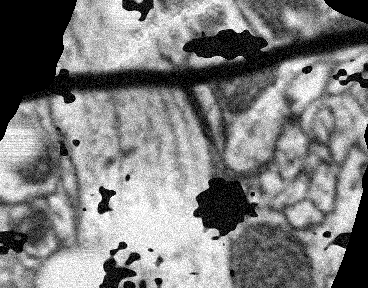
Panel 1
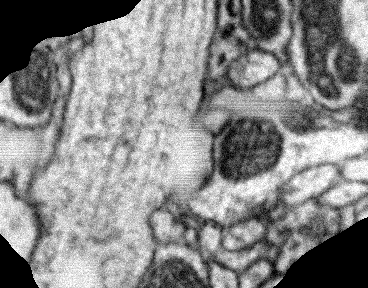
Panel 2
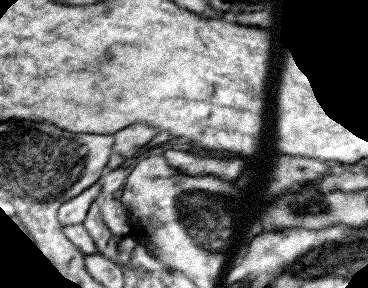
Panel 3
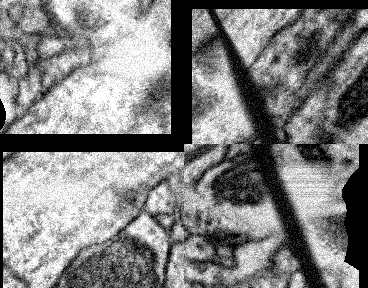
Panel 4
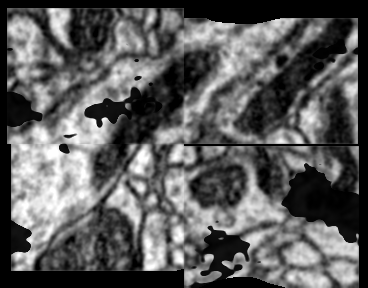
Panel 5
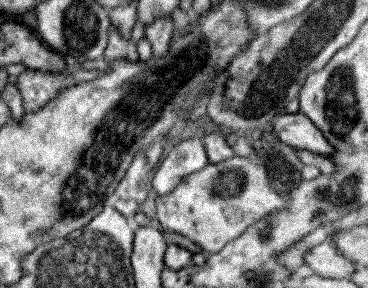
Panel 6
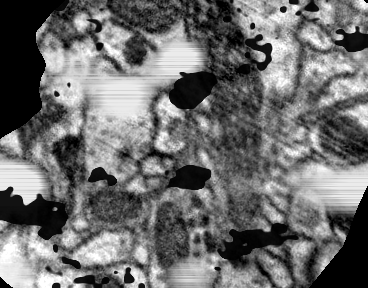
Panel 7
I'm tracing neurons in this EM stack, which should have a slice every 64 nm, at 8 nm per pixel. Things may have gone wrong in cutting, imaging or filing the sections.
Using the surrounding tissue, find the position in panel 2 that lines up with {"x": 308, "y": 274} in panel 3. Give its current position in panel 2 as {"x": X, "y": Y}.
{"x": 326, "y": 19}

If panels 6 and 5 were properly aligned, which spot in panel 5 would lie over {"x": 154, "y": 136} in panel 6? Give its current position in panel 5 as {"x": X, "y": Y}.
{"x": 160, "y": 139}

